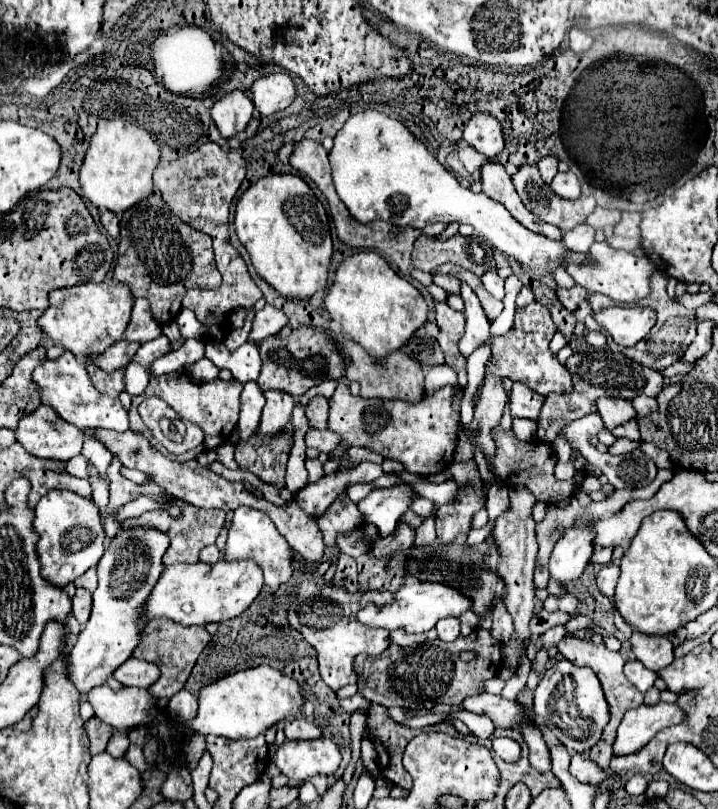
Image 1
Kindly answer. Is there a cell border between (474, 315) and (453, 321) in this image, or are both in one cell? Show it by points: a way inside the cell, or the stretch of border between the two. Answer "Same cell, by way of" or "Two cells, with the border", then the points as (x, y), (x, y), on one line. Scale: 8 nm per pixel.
Two cells, with the border (463, 311), (466, 320), (466, 326), (464, 334), (463, 336), (461, 336), (461, 339), (459, 340), (458, 349), (459, 352), (467, 359)

